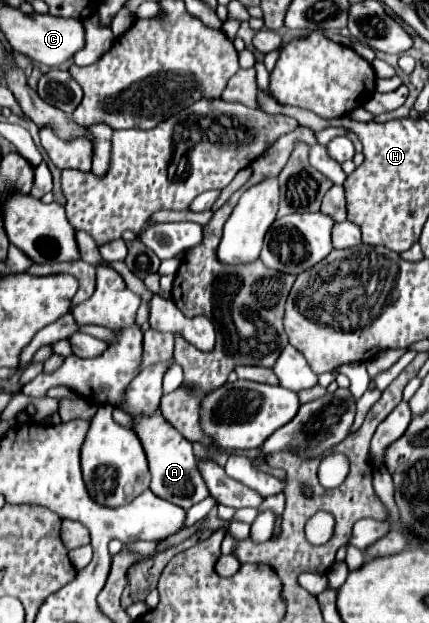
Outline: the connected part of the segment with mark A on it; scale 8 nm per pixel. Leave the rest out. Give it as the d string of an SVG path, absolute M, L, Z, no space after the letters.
M160 409L154 411L154 415L132 415L132 431L138 435L138 439L144 447L150 475L152 475L150 489L154 495L158 495L182 509L190 509L194 503L200 503L202 499L206 499L210 495L208 487L198 471L192 443L186 441L170 423L166 423L166 419L160 415Z

